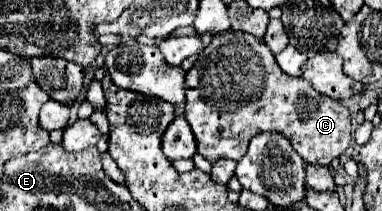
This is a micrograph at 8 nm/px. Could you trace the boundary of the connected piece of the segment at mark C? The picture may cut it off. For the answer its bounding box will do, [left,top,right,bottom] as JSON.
[184,31,352,165]

